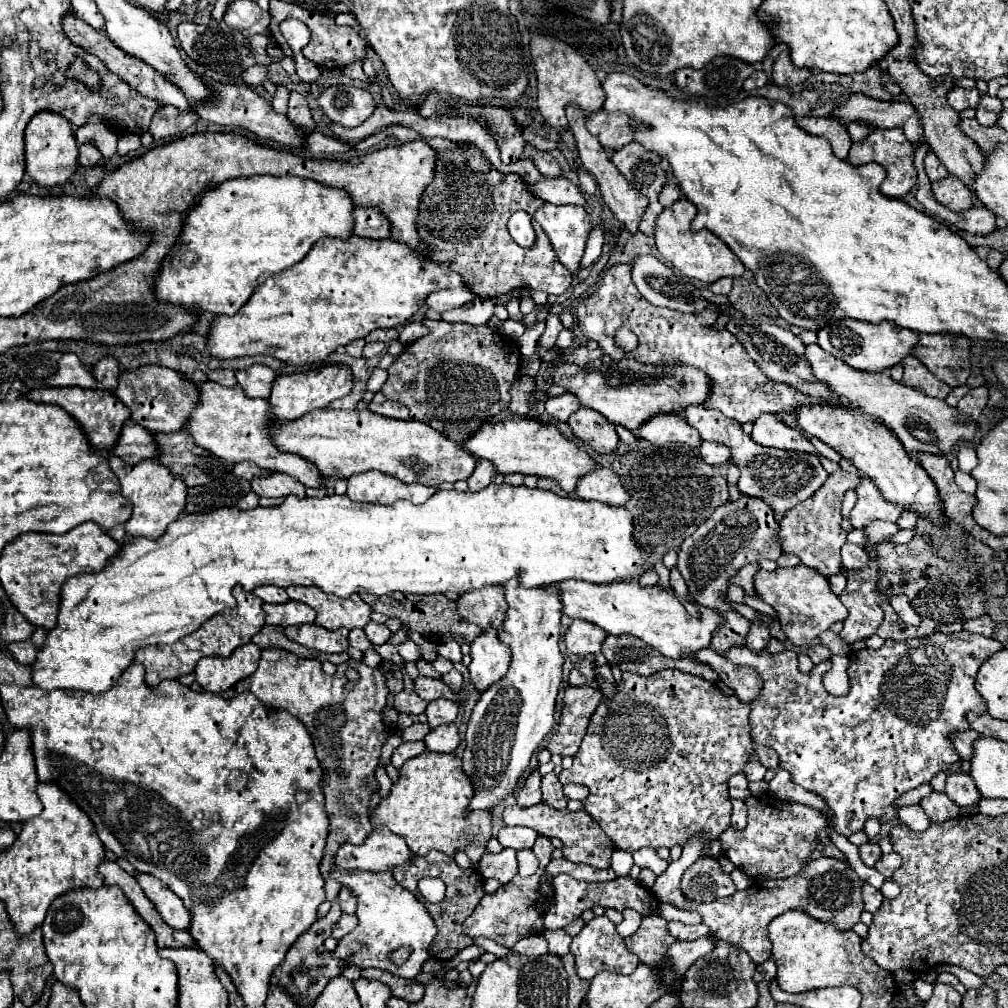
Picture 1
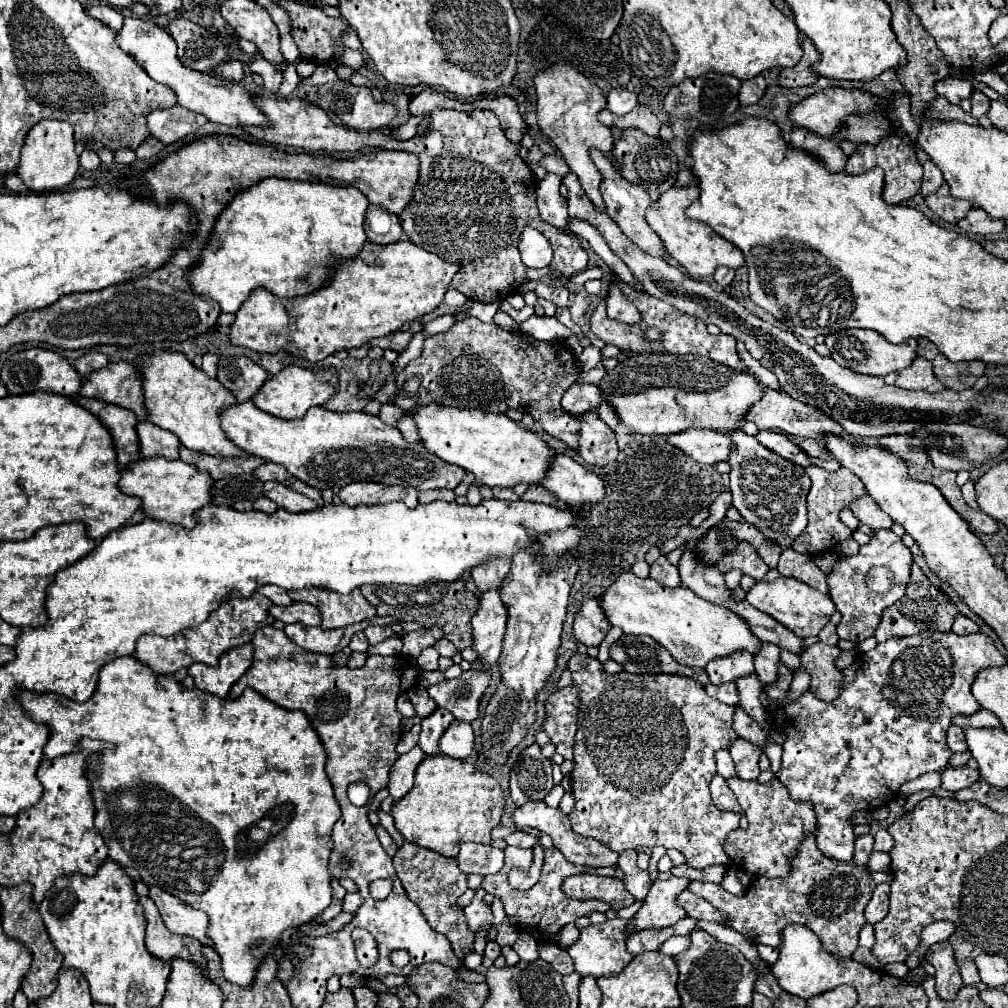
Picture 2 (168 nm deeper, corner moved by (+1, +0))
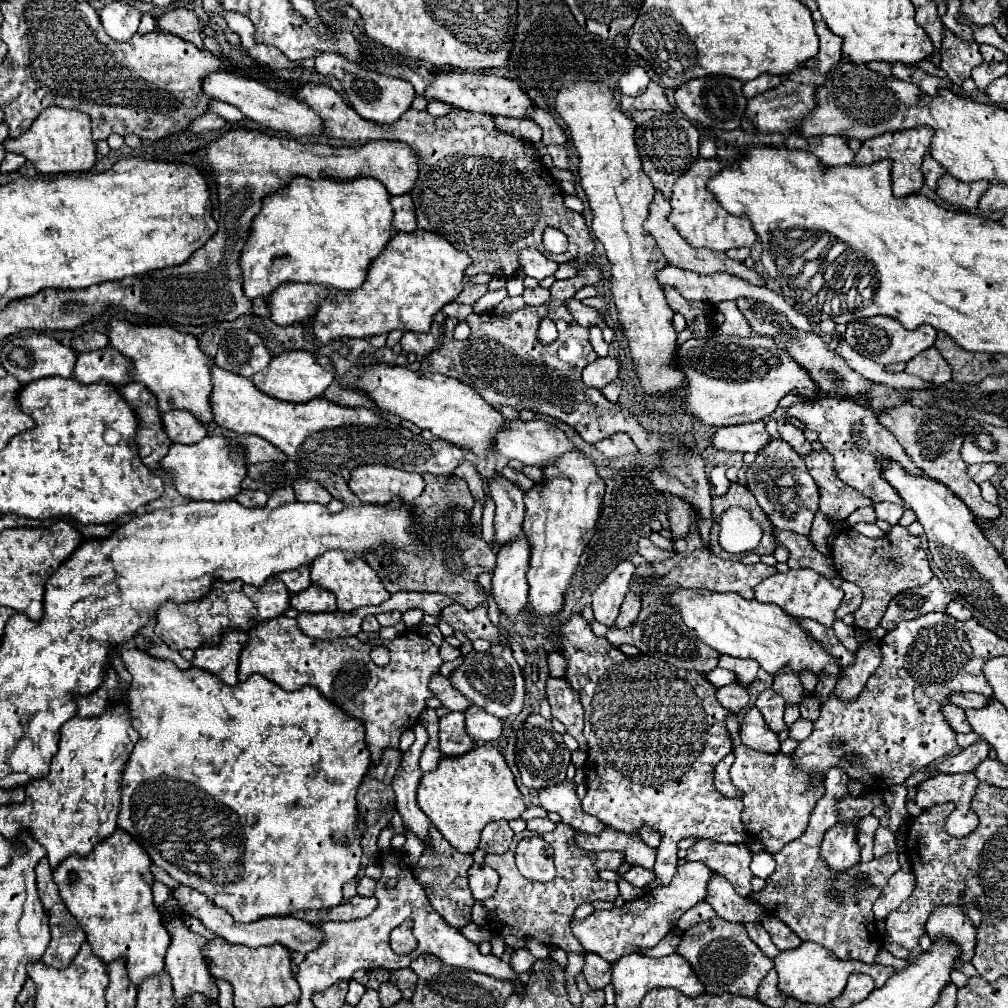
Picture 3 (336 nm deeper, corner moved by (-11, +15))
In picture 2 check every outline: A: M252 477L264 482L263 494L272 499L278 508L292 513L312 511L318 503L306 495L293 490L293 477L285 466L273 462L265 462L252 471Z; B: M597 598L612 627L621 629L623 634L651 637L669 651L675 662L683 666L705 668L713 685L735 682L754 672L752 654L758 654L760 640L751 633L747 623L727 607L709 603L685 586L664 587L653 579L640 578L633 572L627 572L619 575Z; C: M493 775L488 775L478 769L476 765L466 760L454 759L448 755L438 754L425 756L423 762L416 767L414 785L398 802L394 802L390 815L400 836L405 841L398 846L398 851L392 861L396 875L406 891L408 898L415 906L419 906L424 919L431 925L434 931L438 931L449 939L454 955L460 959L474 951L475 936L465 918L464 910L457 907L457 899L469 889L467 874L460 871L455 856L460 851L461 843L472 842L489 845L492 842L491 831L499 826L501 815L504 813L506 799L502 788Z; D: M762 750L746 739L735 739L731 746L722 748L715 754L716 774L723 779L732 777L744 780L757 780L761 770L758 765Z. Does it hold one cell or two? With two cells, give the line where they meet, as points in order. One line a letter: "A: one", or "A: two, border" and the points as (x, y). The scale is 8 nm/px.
A: two, border (264, 482), (274, 479), (283, 482), (292, 489)
B: two, border (751, 654), (744, 649), (736, 650), (723, 657), (713, 658), (705, 667)
C: two, border (405, 841), (414, 842), (454, 858)
D: two, border (728, 748), (727, 750), (730, 754), (736, 776)

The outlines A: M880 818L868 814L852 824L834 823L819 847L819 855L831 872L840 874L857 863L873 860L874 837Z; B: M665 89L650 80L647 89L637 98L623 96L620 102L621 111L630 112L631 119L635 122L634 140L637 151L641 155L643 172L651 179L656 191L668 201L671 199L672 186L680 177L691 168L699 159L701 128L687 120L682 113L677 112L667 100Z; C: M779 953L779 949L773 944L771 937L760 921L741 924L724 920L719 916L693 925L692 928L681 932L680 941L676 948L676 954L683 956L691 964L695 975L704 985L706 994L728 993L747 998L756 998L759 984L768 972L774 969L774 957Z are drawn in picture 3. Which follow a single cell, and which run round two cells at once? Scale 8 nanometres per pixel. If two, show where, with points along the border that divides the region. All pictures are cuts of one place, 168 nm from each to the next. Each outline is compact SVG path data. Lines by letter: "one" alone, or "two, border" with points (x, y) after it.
A: two, border (858, 821), (855, 840), (859, 850), (860, 862)
B: two, border (674, 110), (667, 112), (660, 110), (629, 111)
C: two, border (744, 924), (746, 934), (768, 957), (773, 959)

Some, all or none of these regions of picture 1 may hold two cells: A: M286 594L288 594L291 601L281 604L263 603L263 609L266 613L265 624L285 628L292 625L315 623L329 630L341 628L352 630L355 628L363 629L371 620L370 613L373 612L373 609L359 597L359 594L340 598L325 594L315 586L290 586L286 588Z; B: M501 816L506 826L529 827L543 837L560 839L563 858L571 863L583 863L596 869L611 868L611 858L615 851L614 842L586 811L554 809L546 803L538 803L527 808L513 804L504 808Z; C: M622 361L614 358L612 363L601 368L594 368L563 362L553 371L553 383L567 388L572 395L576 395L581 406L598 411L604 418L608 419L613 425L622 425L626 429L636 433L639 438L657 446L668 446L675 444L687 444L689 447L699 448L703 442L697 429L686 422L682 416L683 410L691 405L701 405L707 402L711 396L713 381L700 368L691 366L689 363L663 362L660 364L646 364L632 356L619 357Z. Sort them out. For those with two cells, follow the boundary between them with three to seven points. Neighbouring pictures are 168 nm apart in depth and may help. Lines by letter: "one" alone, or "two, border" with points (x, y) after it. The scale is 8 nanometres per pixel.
A: two, border (291, 600), (305, 602), (315, 612), (315, 622)
B: one
C: two, border (681, 413), (659, 414), (645, 422), (636, 433)

